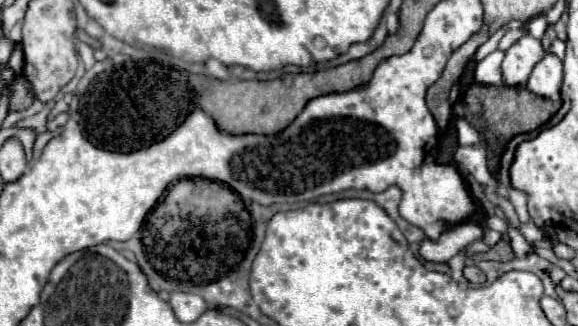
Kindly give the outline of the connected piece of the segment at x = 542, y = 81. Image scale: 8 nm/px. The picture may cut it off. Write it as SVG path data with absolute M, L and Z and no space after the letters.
M546 54L532 70L526 88L538 96L554 98L562 86L562 60L556 54Z

